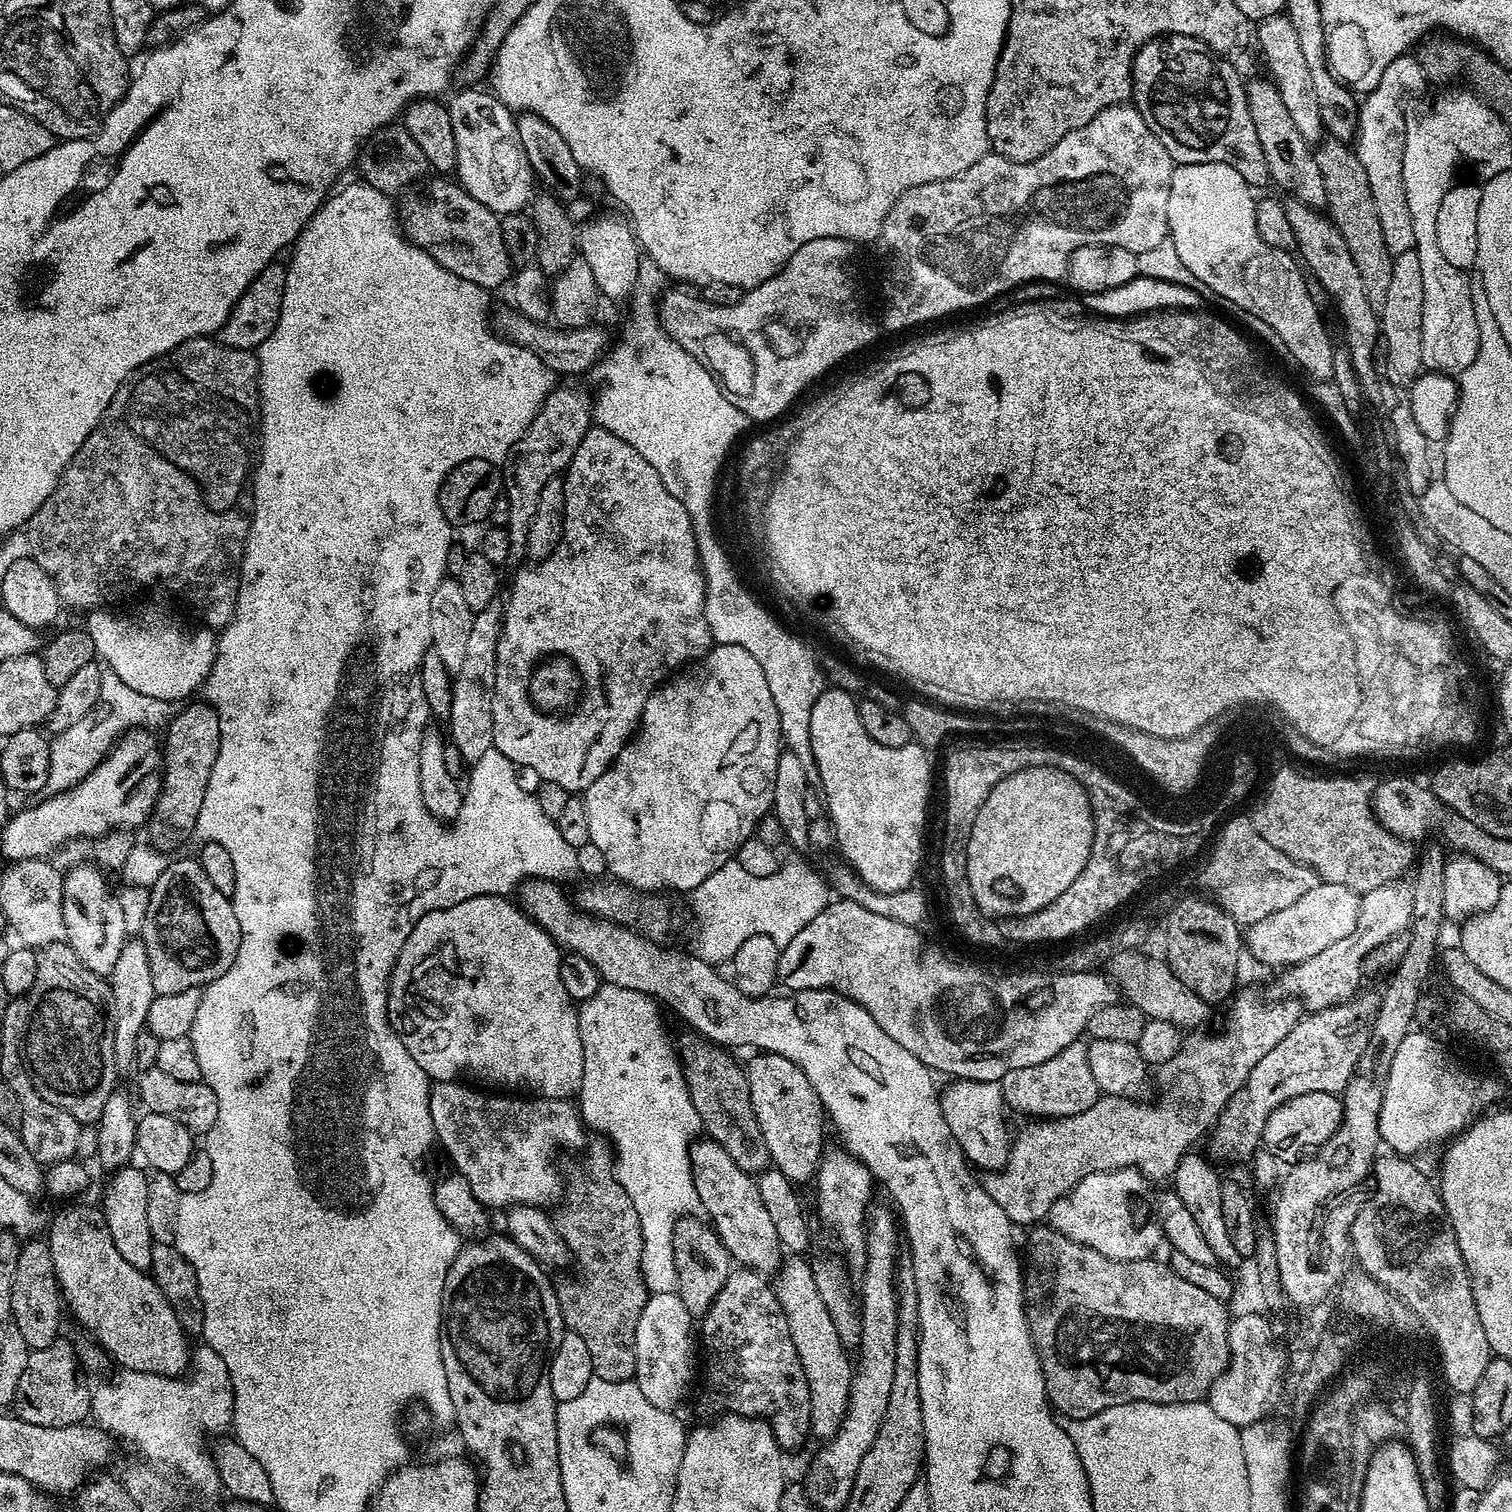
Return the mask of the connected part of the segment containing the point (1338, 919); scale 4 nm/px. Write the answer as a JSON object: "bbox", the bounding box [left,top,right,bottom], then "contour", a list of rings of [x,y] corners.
{"bbox":[1242,882,1360,970],"contour":[[[1322,882],[1290,906],[1247,925],[1242,932],[1242,944],[1269,969],[1283,970],[1298,962],[1306,962],[1306,958],[1314,958],[1314,954],[1346,938],[1346,934],[1354,930],[1359,909],[1360,896],[1354,890]]]}

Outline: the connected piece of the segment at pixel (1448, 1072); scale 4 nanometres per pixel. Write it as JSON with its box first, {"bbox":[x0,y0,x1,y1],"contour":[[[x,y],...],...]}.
{"bbox":[1379,1030,1496,1157],"contour":[[[1410,1030],[1402,1040],[1401,1045],[1398,1046],[1398,1050],[1395,1051],[1394,1058],[1391,1060],[1390,1070],[1387,1072],[1386,1082],[1383,1088],[1382,1108],[1379,1110],[1379,1134],[1381,1141],[1389,1148],[1395,1155],[1402,1155],[1405,1157],[1414,1156],[1414,1153],[1446,1138],[1449,1139],[1454,1135],[1457,1135],[1460,1131],[1463,1131],[1469,1124],[1469,1122],[1482,1110],[1482,1106],[1490,1103],[1496,1096],[1496,1090],[1493,1084],[1482,1078],[1478,1078],[1476,1075],[1468,1072],[1460,1065],[1456,1064],[1455,1060],[1444,1050],[1443,1046],[1436,1040],[1434,1040],[1427,1031],[1424,1030]]]}

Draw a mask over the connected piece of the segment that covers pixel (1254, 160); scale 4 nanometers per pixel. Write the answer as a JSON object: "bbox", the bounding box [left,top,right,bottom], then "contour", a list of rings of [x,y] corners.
{"bbox":[1131,36,1270,186],"contour":[[[1158,36],[1145,42],[1132,60],[1131,103],[1146,118],[1146,126],[1154,130],[1154,138],[1166,146],[1177,165],[1222,162],[1234,166],[1242,178],[1253,186],[1268,184],[1270,177],[1266,166],[1266,154],[1262,154],[1262,142],[1254,130],[1250,118],[1248,99],[1244,93],[1246,84],[1231,68],[1231,63],[1217,57],[1200,40],[1189,36]]]}

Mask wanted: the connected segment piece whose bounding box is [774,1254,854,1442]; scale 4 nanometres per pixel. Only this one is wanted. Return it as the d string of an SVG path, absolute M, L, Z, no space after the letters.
M800 1254L792 1256L781 1263L774 1276L774 1287L776 1297L782 1306L782 1314L786 1314L786 1322L790 1326L790 1338L794 1338L794 1350L798 1350L798 1358L802 1362L802 1370L806 1370L806 1382L810 1386L810 1426L811 1435L817 1436L820 1442L827 1442L836 1435L844 1415L848 1409L848 1399L850 1398L850 1386L852 1385L852 1373L854 1371L853 1361L848 1361L849 1349L838 1338L838 1330L834 1330L834 1322L830 1319L830 1314L826 1311L826 1306L822 1306L822 1297L818 1295L818 1286L814 1286L814 1276L809 1261L803 1260Z

